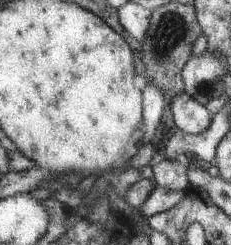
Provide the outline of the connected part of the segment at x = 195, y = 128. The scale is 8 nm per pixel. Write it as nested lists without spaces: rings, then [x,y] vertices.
[[[182,91],[167,108],[178,129],[197,135],[210,128],[213,114],[189,92]]]

